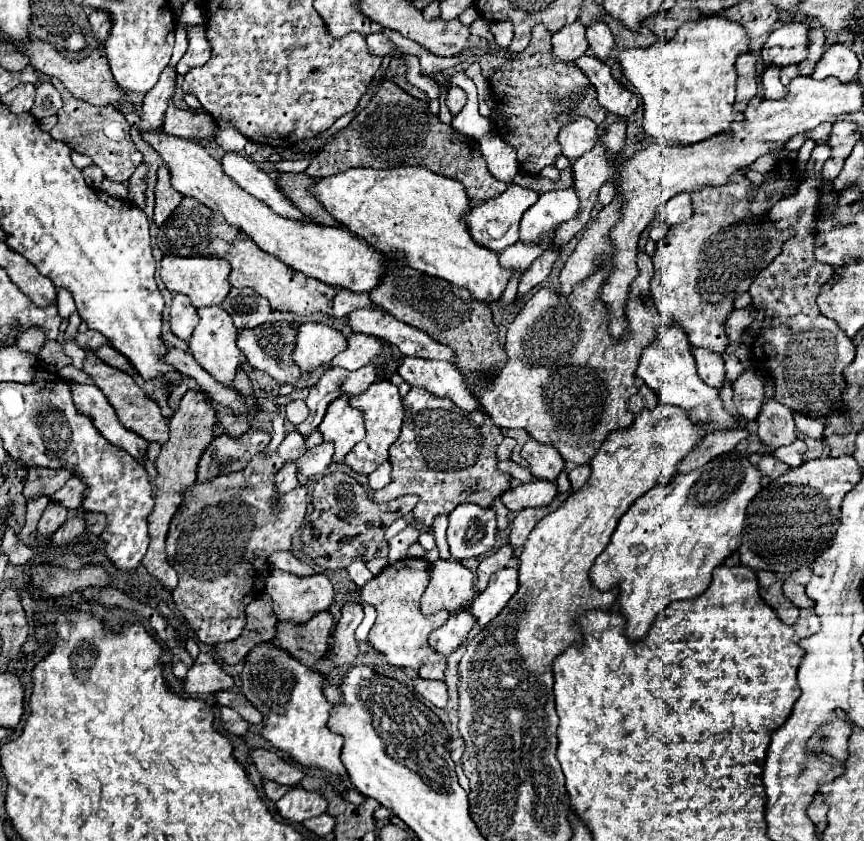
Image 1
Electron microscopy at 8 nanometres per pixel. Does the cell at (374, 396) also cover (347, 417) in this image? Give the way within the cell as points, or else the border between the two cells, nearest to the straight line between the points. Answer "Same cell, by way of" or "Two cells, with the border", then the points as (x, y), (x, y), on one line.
Two cells, with the border (344, 462), (351, 449), (359, 441), (362, 441), (366, 435), (363, 416), (359, 410), (350, 406), (350, 398)

